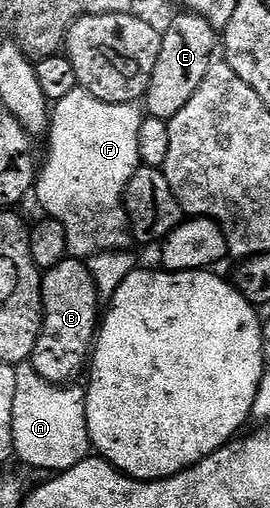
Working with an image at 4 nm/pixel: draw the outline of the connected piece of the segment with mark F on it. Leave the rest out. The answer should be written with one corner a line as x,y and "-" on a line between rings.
81,87
72,89
68,97
60,97
50,112
50,152
46,164
41,164
36,179
38,203
51,220
64,227
67,252
73,258
86,261
91,255
125,251
131,246
130,225
126,221
124,200
128,181
138,172
140,157
140,125
144,111
138,103
109,103
87,95

